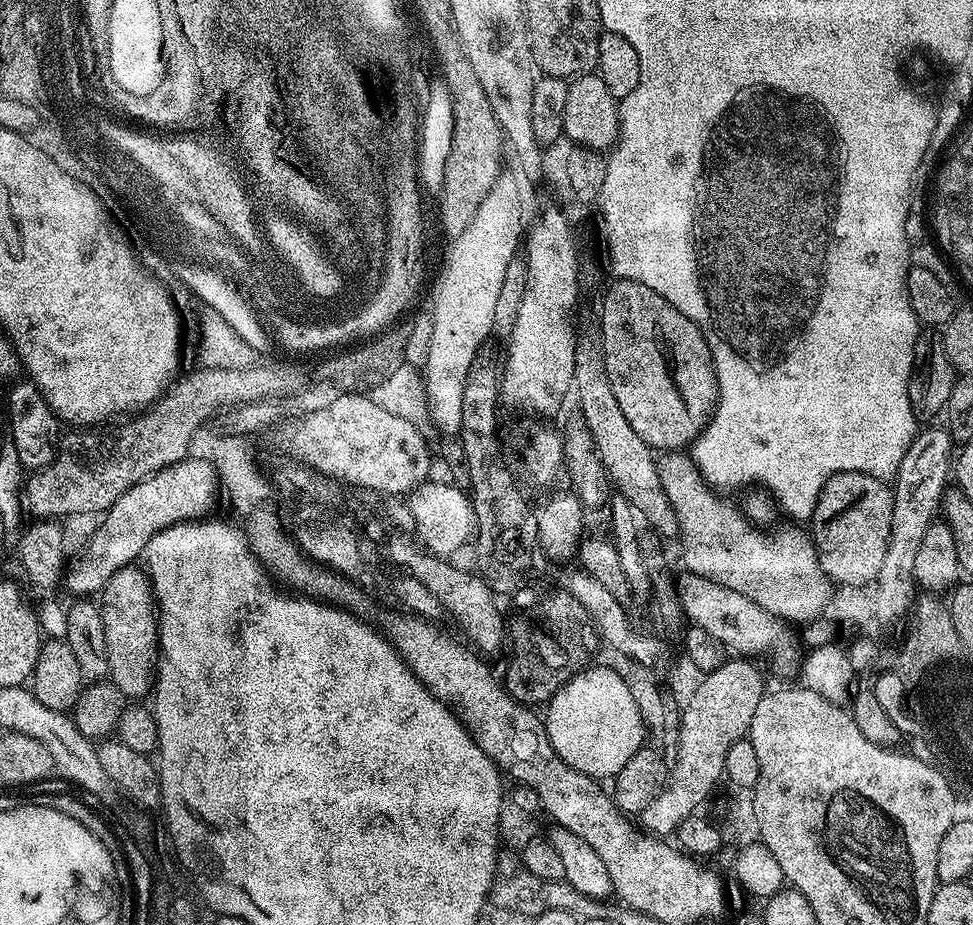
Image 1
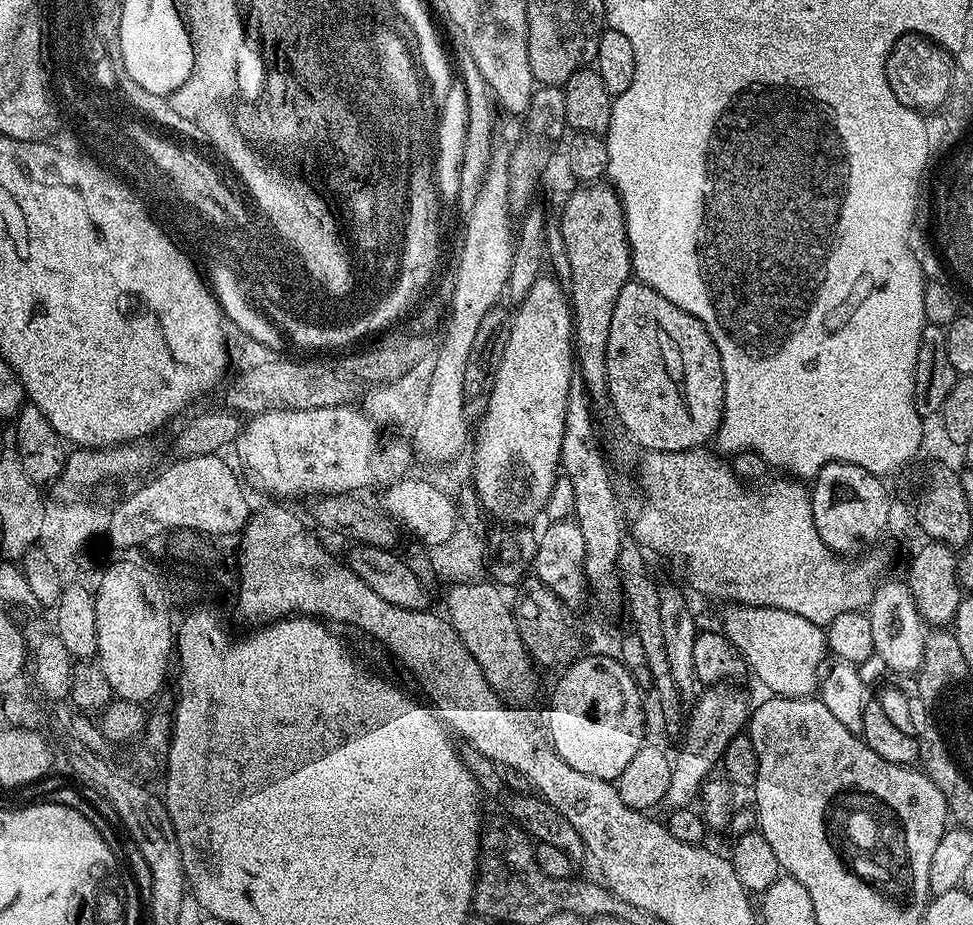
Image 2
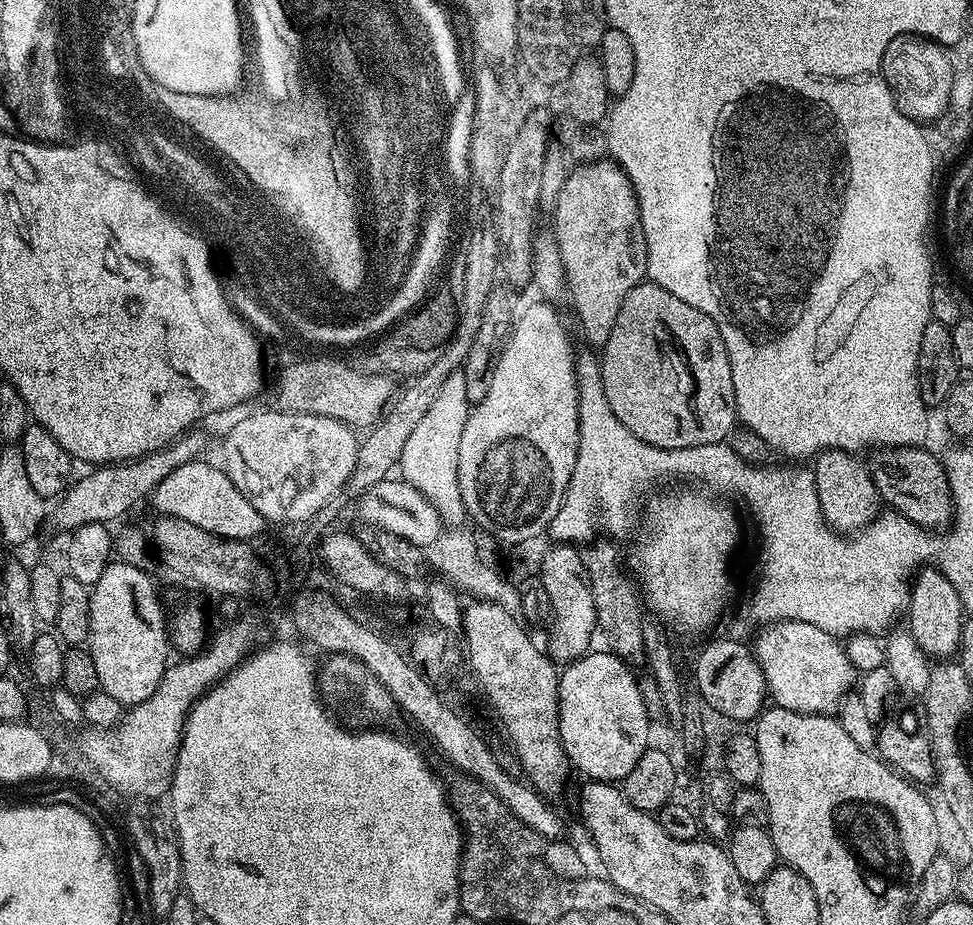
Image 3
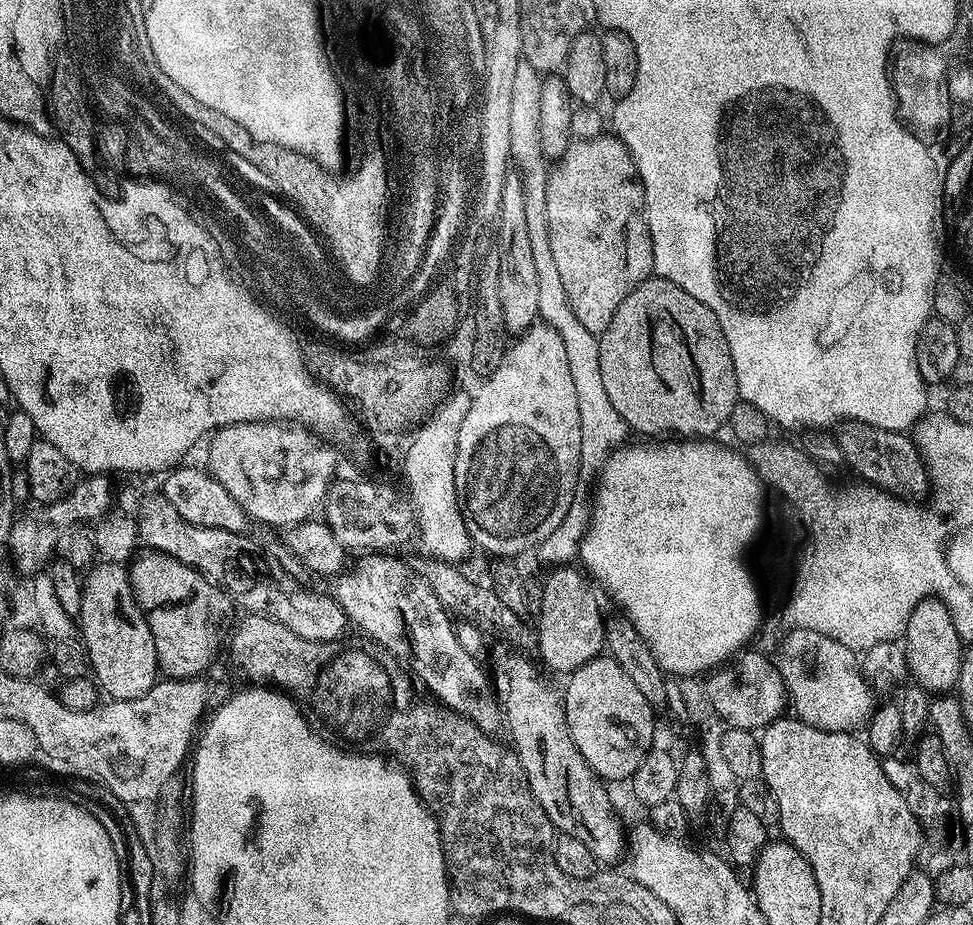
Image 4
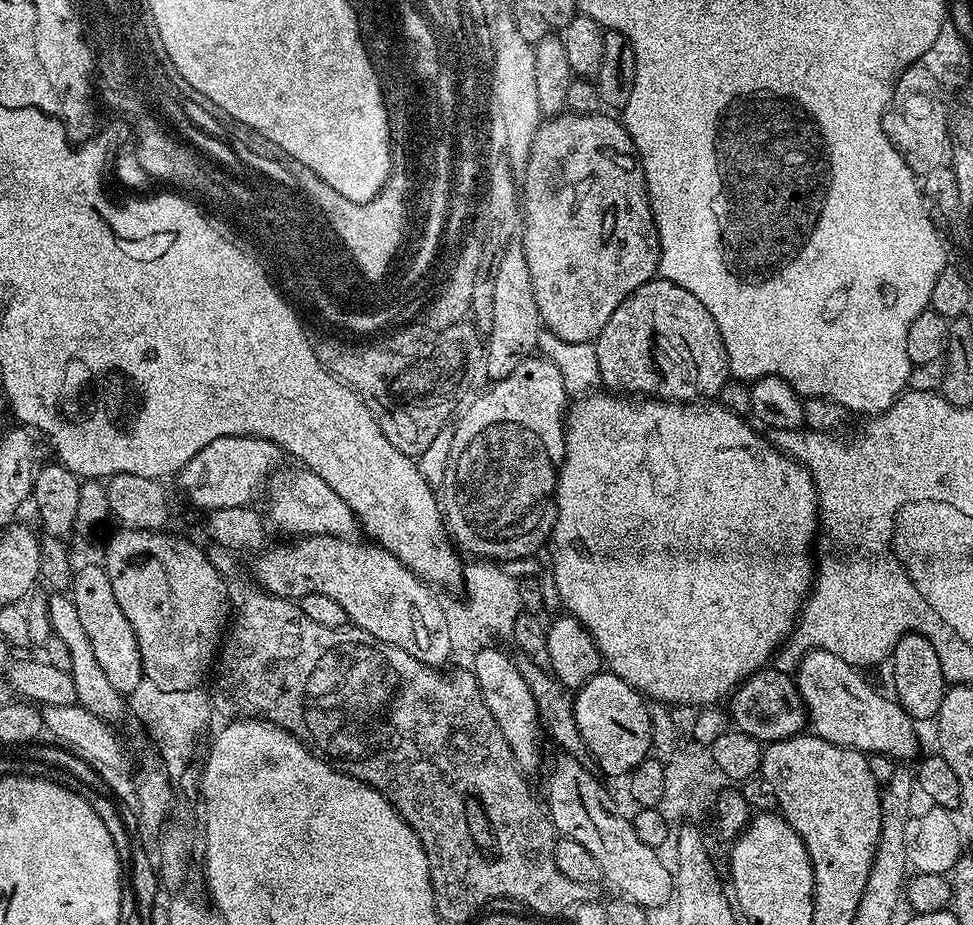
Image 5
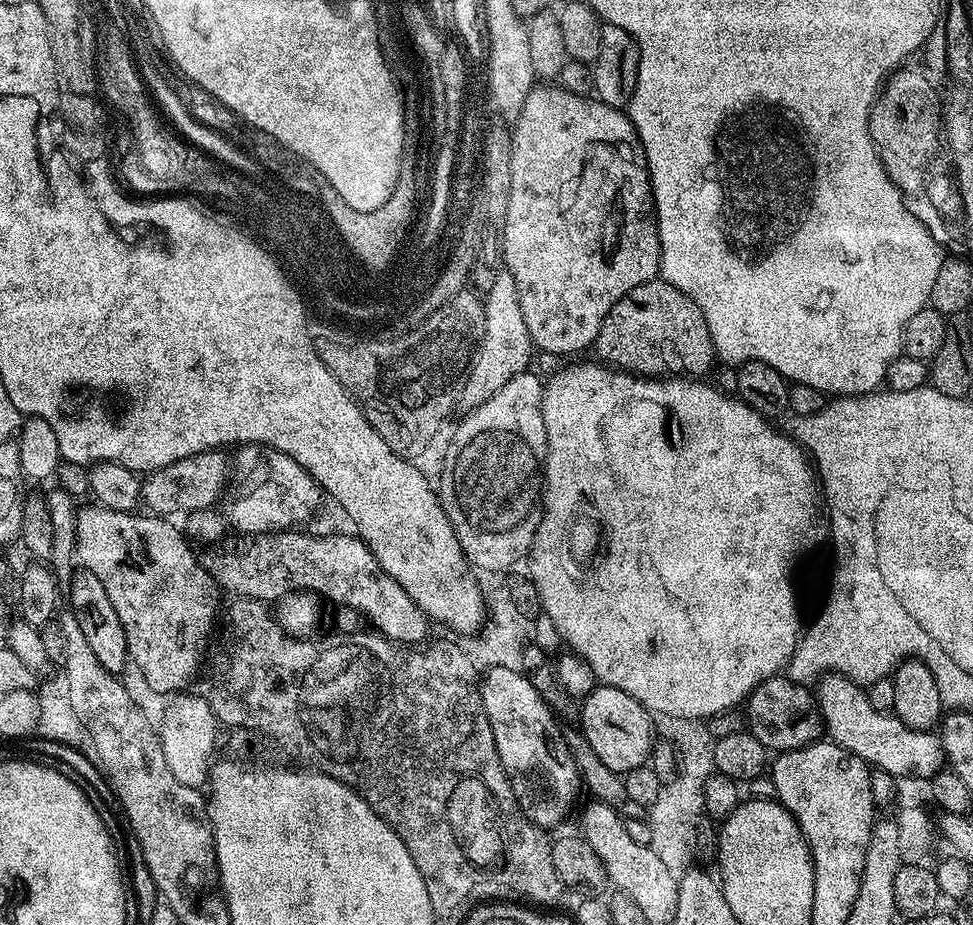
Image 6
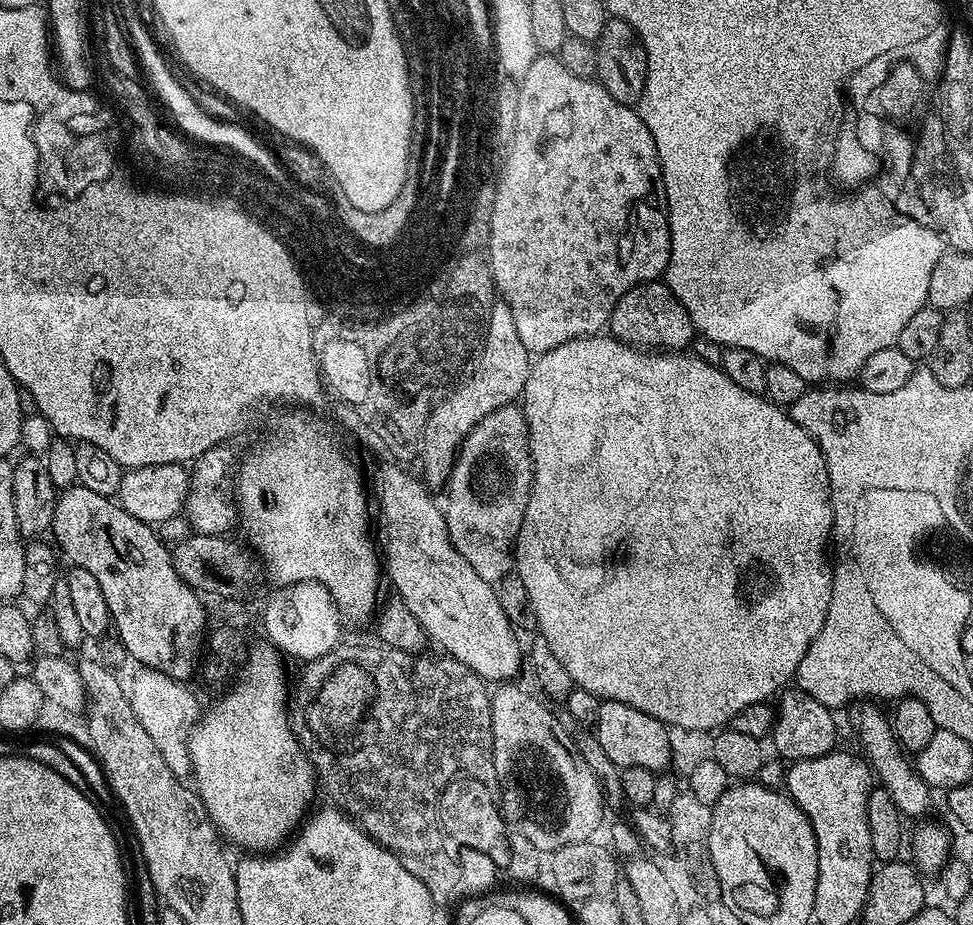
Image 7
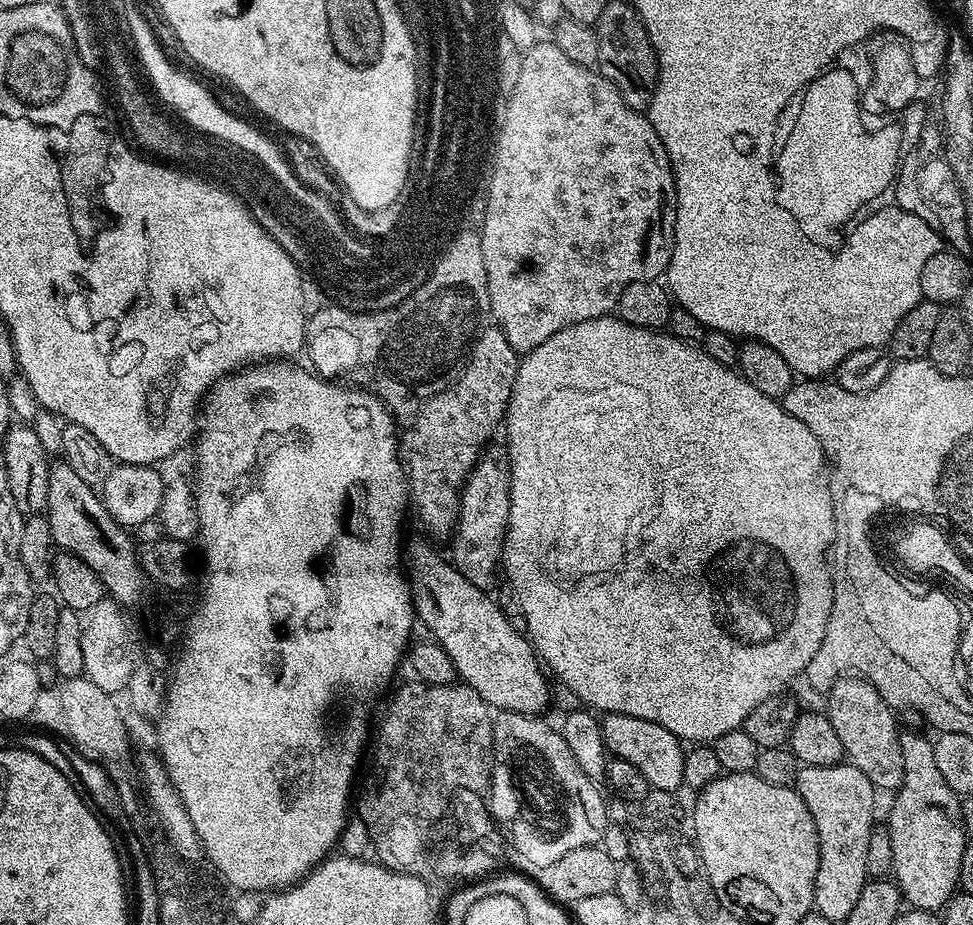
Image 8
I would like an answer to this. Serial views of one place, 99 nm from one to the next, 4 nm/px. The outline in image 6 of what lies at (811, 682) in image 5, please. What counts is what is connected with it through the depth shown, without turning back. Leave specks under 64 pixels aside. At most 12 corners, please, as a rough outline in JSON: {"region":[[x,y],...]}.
{"region":[[827,677],[827,737],[897,778],[946,762],[935,731],[878,712],[848,677]]}

